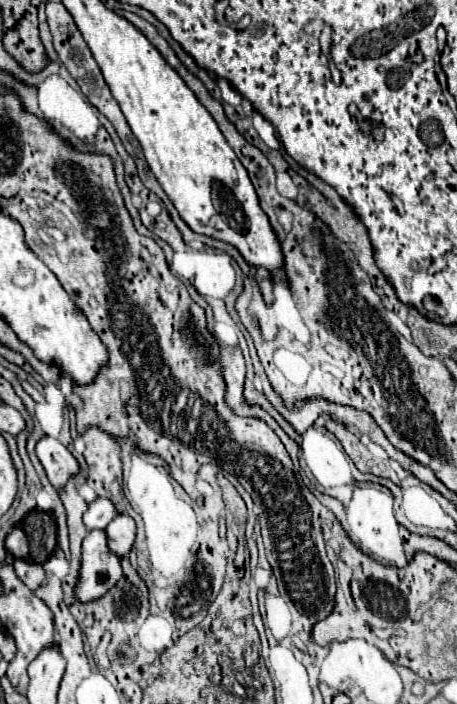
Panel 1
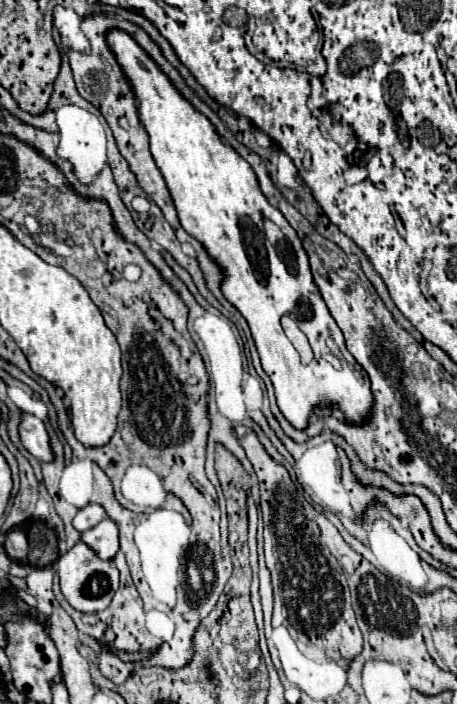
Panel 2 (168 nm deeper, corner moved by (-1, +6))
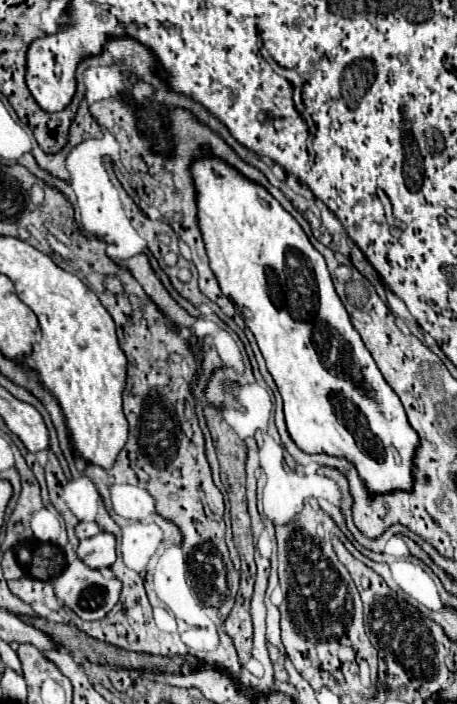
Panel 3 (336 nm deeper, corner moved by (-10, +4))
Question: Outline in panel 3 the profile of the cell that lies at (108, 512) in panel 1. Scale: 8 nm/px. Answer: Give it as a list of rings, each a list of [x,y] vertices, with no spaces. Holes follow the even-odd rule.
[[[79,522],[77,528],[75,528],[75,534],[77,534],[79,540],[91,538],[91,536],[95,536],[95,534],[99,534],[99,532],[101,532],[101,528],[99,528],[99,524],[95,524],[95,522]]]

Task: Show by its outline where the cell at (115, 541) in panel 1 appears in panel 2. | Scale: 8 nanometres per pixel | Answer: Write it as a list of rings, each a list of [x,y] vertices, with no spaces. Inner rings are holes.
[[[110,518],[102,520],[98,526],[82,532],[82,542],[94,550],[94,554],[102,560],[112,560],[118,552],[118,526],[110,522]]]

